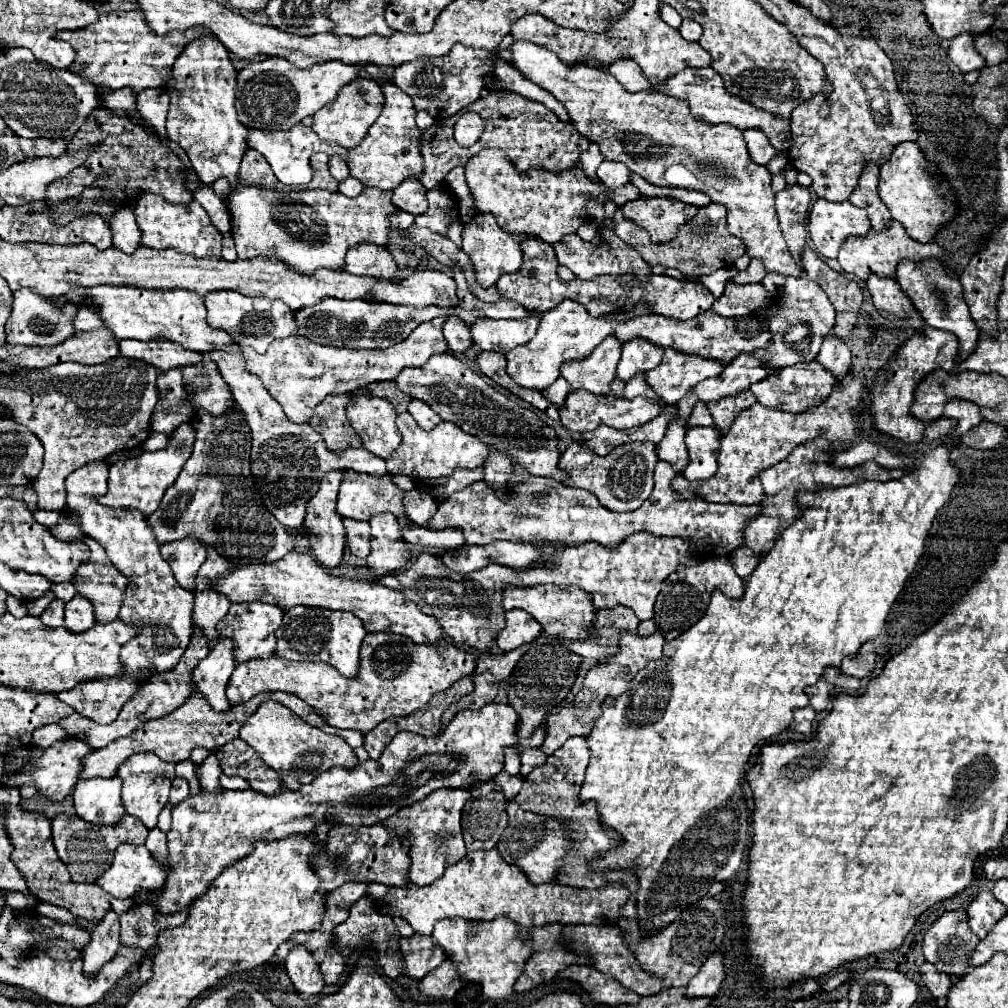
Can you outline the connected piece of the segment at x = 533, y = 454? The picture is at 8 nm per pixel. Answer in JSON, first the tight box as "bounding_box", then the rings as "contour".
{"bounding_box":[395,352,569,482],"contour":[[[449,352],[433,356],[421,368],[407,368],[395,378],[397,386],[411,398],[419,398],[435,412],[441,420],[455,422],[467,434],[477,436],[483,444],[495,448],[497,452],[509,456],[513,462],[521,464],[529,474],[553,478],[557,482],[567,482],[569,474],[559,468],[559,438],[553,428],[549,428],[535,412],[527,412],[525,402],[503,388],[491,386],[491,382],[463,364]]]}

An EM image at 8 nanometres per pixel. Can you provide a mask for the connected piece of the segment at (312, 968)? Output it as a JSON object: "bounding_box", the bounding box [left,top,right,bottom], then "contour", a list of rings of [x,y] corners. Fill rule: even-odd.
{"bounding_box":[285,944,325,998],"contour":[[[303,944],[293,946],[293,950],[289,952],[289,956],[285,960],[285,968],[287,968],[287,974],[289,974],[295,990],[299,994],[303,994],[303,998],[315,996],[323,990],[325,982],[323,982],[319,964],[315,962],[313,952],[309,952]]]}

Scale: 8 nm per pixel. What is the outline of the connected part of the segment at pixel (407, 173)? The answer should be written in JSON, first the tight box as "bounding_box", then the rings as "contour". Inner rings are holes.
{"bounding_box":[347,80,423,190],"contour":[[[391,80],[385,84],[383,94],[385,106],[361,144],[355,146],[355,150],[349,150],[347,166],[351,176],[357,178],[365,188],[375,186],[381,190],[395,190],[405,178],[417,178],[419,170],[423,168],[419,154],[419,128],[415,126],[415,108],[411,96],[399,90]]]}

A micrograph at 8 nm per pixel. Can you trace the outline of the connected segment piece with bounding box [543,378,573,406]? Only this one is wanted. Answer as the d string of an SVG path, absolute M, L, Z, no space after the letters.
M557 378L547 390L543 390L543 394L555 404L555 406L561 406L563 404L563 398L567 396L567 390L573 390L573 386L569 386L569 382L565 378Z

